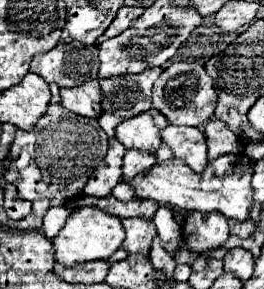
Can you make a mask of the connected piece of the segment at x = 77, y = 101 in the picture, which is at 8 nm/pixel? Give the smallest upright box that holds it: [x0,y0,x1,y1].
[61,79,101,117]

